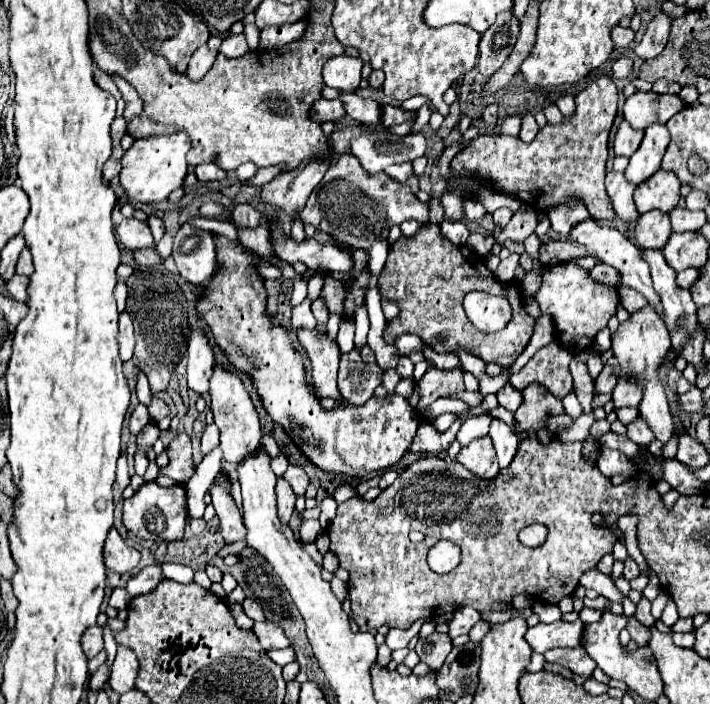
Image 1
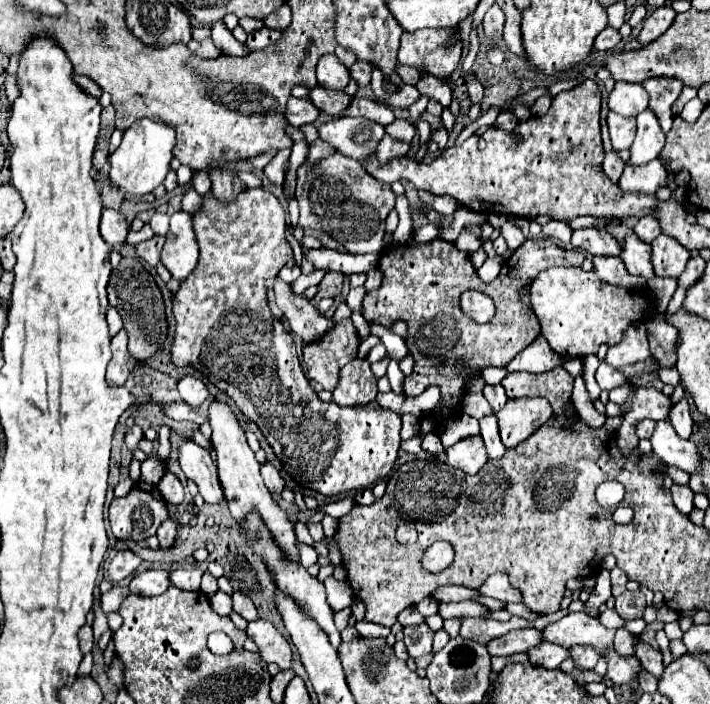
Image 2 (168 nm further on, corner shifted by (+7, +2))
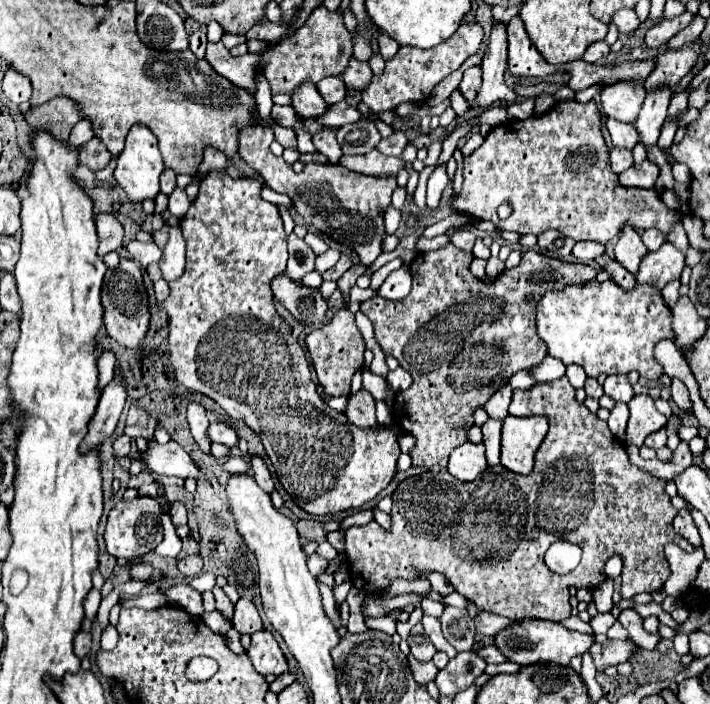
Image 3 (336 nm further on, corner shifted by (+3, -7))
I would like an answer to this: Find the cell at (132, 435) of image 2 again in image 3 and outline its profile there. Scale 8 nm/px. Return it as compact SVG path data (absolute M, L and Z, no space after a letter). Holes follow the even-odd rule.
M121 434L115 442L113 442L113 454L115 454L115 458L121 458L121 456L127 456L129 452L131 452L131 438L129 436L125 436L125 434Z

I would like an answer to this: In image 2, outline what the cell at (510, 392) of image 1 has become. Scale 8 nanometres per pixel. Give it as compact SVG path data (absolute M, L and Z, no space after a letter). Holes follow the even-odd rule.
M485 385L483 395L485 395L485 399L489 401L489 405L493 407L495 413L497 413L499 409L503 409L505 403L507 403L507 399L509 399L509 397L505 395L505 389L503 389L501 385Z

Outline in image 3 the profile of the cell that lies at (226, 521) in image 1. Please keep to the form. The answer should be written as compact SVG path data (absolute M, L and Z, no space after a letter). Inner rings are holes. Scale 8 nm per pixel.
M173 440L167 444L149 442L147 452L137 452L137 460L145 462L149 470L163 476L179 476L179 478L197 478L199 468L193 464L191 456Z

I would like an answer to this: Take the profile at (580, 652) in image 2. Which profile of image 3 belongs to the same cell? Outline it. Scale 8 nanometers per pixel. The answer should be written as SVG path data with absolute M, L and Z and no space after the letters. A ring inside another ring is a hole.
M607 640L605 644L593 644L589 648L599 672L603 672L607 666L627 662L635 650L637 646L631 640Z

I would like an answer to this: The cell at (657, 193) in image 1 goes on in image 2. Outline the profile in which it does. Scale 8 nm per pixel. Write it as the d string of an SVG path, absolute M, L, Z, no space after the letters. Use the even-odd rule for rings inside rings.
M653 159L645 167L629 167L619 179L619 187L625 193L645 193L655 195L661 187L667 187L667 169L659 159Z

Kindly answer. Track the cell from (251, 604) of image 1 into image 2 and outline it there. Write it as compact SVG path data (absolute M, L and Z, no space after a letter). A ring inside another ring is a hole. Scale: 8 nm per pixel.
M233 593L233 611L237 611L247 621L257 619L257 609L255 609L253 601L243 593Z

